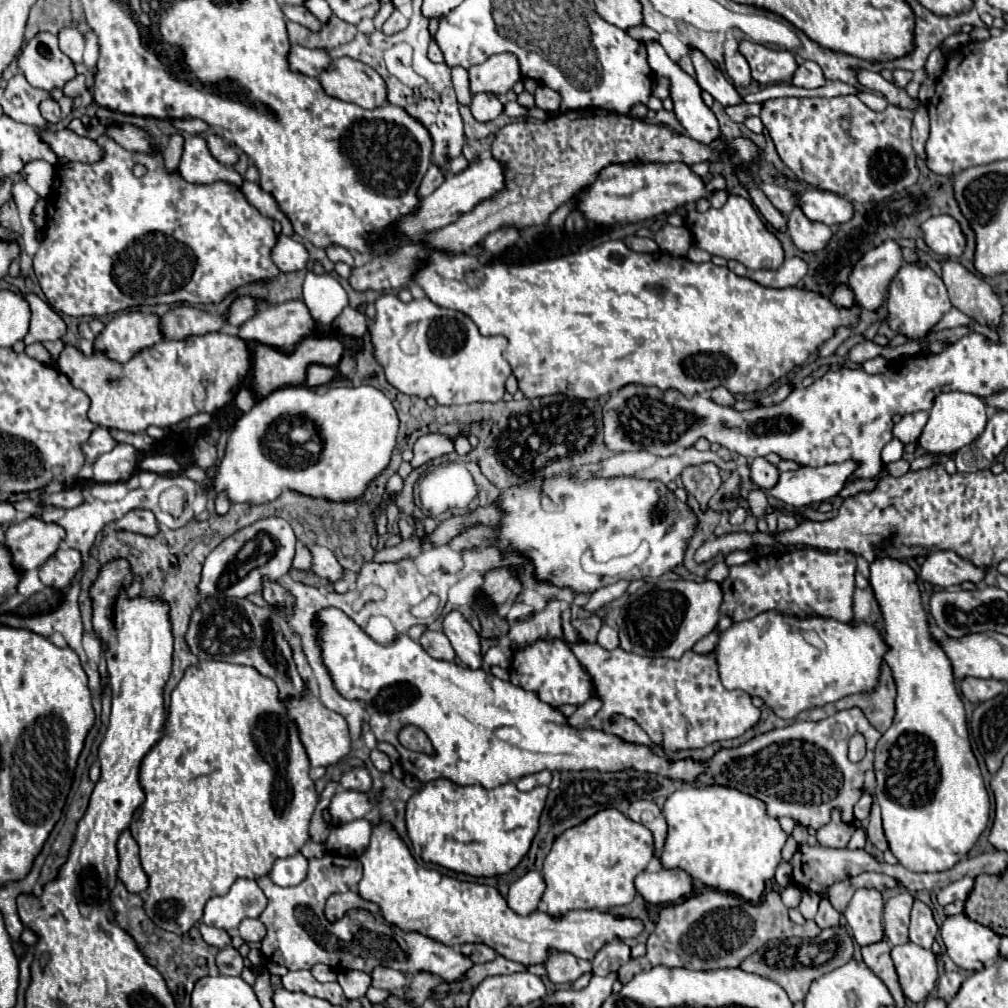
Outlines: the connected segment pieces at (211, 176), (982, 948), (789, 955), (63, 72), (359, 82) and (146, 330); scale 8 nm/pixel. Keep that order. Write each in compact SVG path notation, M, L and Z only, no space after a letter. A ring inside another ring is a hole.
M192 135L184 141L178 171L188 183L196 185L210 185L214 181L226 181L236 187L242 185L242 177L232 167L226 167L214 159L200 135Z
M964 913L948 917L942 923L940 935L948 957L964 971L980 971L986 961L1000 955L1000 935L970 921Z
M840 925L834 929L824 929L816 939L796 939L790 941L774 941L764 947L760 947L756 953L746 957L740 965L742 971L756 973L760 977L766 977L774 983L778 983L790 997L792 1003L804 1001L808 987L814 979L834 971L836 967L846 965L854 957L854 939L848 935L848 931Z
M38 33L18 55L18 65L32 87L46 91L62 89L76 77L72 59L60 51L52 33Z
M350 57L334 59L318 79L328 95L364 109L376 109L388 103L384 79L362 61L354 61Z
M130 311L116 315L106 325L106 329L96 337L94 349L104 351L108 357L124 363L142 349L148 349L164 339L160 315Z

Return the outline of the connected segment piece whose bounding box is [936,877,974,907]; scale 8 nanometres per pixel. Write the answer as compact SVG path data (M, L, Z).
M962 877L962 879L950 883L948 887L940 889L938 895L936 895L936 899L938 899L938 903L942 907L948 905L948 903L952 903L952 901L956 901L956 899L962 899L964 901L968 897L968 893L972 891L972 885L974 885L974 879L972 877Z

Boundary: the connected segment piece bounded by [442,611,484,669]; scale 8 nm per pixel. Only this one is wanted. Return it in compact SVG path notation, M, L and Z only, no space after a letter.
M452 611L450 615L446 615L442 625L458 659L470 669L482 669L484 659L482 659L482 649L480 649L480 637L470 627L470 623L458 611Z

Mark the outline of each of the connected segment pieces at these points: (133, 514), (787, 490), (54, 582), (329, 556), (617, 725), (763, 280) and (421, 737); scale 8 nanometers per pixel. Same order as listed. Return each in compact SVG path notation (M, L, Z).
M132 509L122 519L116 521L116 529L128 529L128 531L148 535L148 537L154 537L160 531L154 513L150 513L148 509Z
M844 461L824 467L802 467L798 471L780 473L780 481L768 493L772 497L780 497L780 501L802 509L810 505L818 505L836 497L850 481L854 469L858 469L856 461Z
M60 547L42 567L40 581L54 589L64 589L80 569L80 553L70 547Z
M308 545L308 547L310 547L313 556L313 573L332 581L332 583L336 583L344 577L344 568L339 564L330 549L322 549L320 545Z
M616 717L614 723L608 727L608 733L616 735L618 739L626 741L626 743L636 743L636 745L646 745L652 747L650 737L646 735L646 731L642 731L634 721L624 719L624 717Z
M792 257L792 259L786 259L774 271L752 271L750 279L764 287L784 289L784 287L796 287L804 275L806 275L806 263L798 257Z
M404 725L398 733L400 743L406 749L416 749L416 751L432 751L430 739L426 737L426 733L422 733L422 729L418 729L416 725Z

